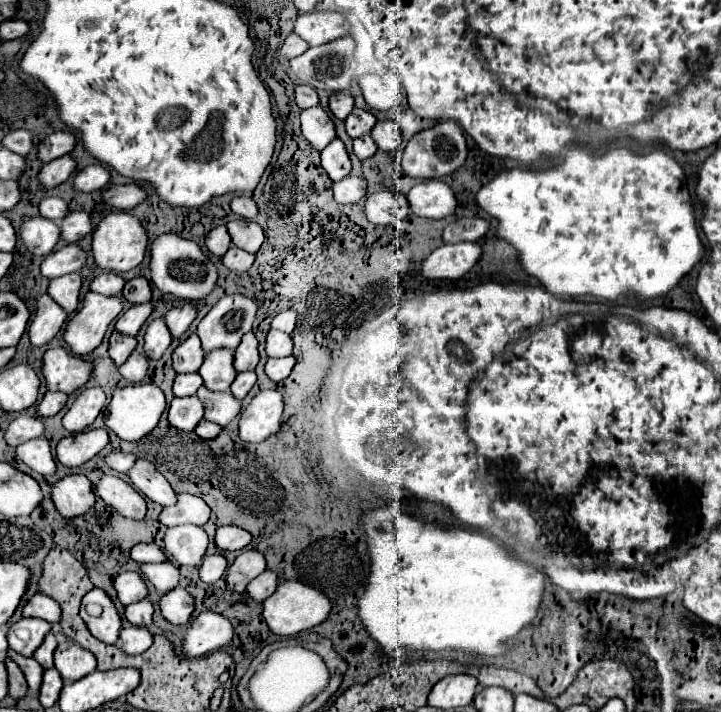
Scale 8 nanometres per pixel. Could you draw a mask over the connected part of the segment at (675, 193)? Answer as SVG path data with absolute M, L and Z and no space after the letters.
M572 149L566 155L564 163L558 163L558 165L554 165L550 169L540 169L540 171L510 169L510 171L498 173L490 183L486 183L478 191L476 201L486 213L490 213L492 217L496 217L500 221L496 233L518 249L522 269L528 275L536 277L552 295L556 295L556 297L572 297L572 299L584 297L584 295L594 295L600 301L618 301L618 299L640 301L640 299L654 299L658 295L668 293L702 259L704 247L702 247L700 237L698 237L694 211L692 211L692 199L688 195L688 189L684 187L684 179L686 179L684 177L684 169L672 157L668 157L662 149L654 149L648 155L636 155L636 153L628 151L628 149L610 149L604 155L590 155L584 149Z

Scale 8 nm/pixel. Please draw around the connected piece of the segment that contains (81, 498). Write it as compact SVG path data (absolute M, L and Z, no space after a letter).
M68 475L52 485L52 501L66 519L82 515L94 507L94 485L86 475Z

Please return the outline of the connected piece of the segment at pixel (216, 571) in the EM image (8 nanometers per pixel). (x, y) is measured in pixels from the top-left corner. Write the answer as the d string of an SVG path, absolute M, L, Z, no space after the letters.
M214 553L214 555L206 555L202 565L200 565L200 579L208 585L216 583L224 571L228 567L228 561L226 561L226 555L224 553Z

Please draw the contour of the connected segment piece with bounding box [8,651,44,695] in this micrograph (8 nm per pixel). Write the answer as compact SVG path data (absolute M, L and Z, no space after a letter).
M8 651L8 657L12 657L18 663L18 667L24 671L32 695L38 695L40 693L40 685L42 685L42 673L44 673L44 669L40 669L40 665L34 659L30 659L30 657L24 659L24 657L20 657L20 655L12 653L12 651Z

